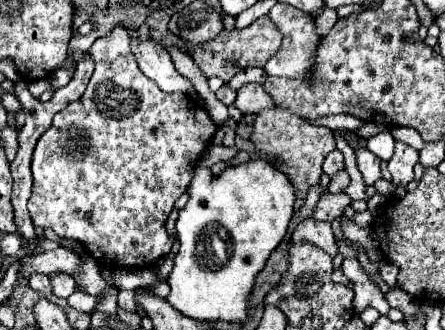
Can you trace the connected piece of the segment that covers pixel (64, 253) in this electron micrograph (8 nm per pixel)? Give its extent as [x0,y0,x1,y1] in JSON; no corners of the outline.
[24,248,84,292]

